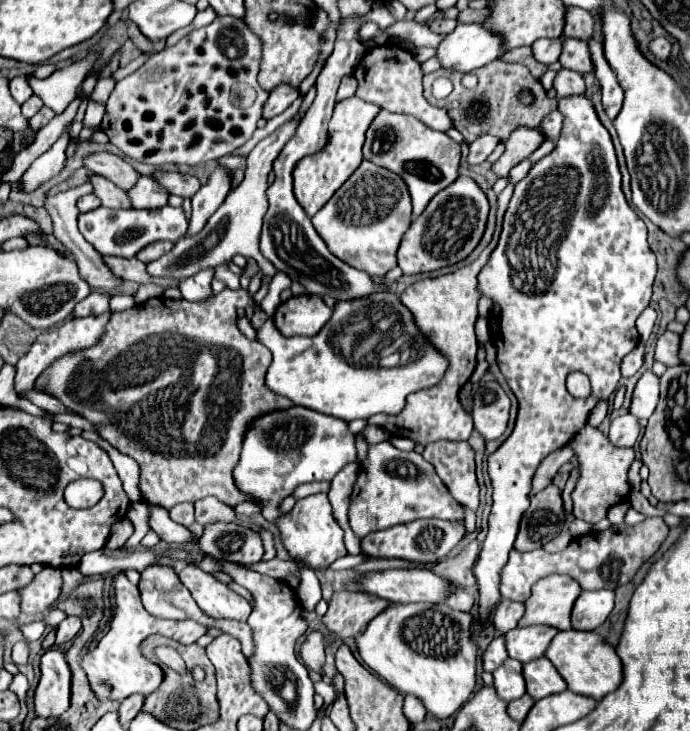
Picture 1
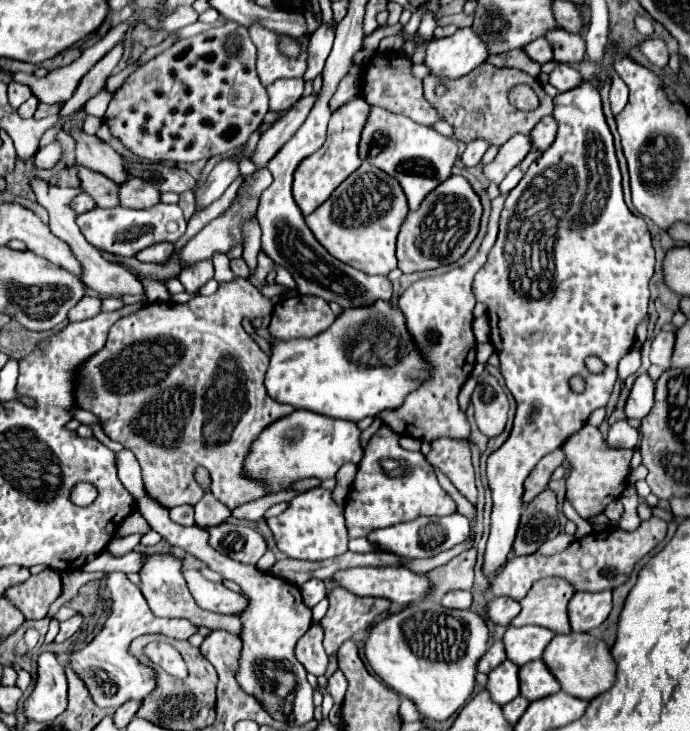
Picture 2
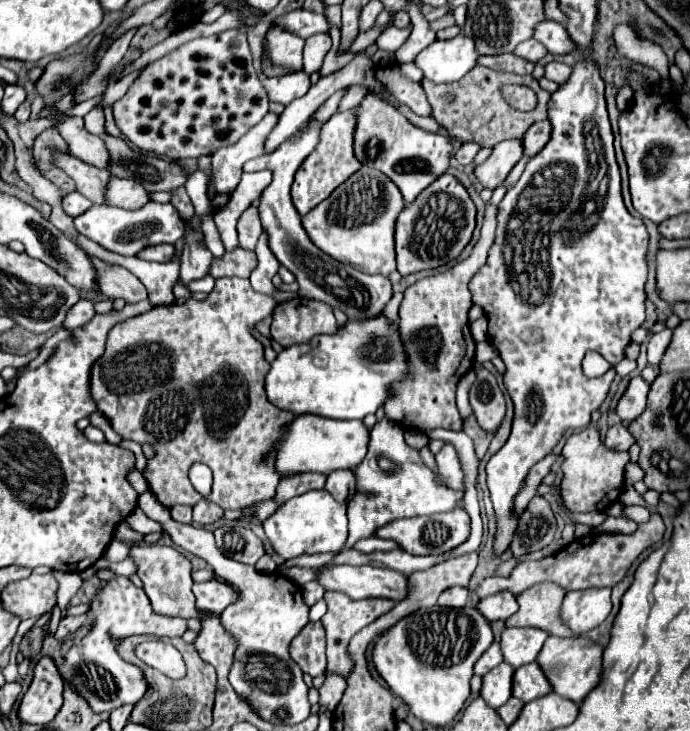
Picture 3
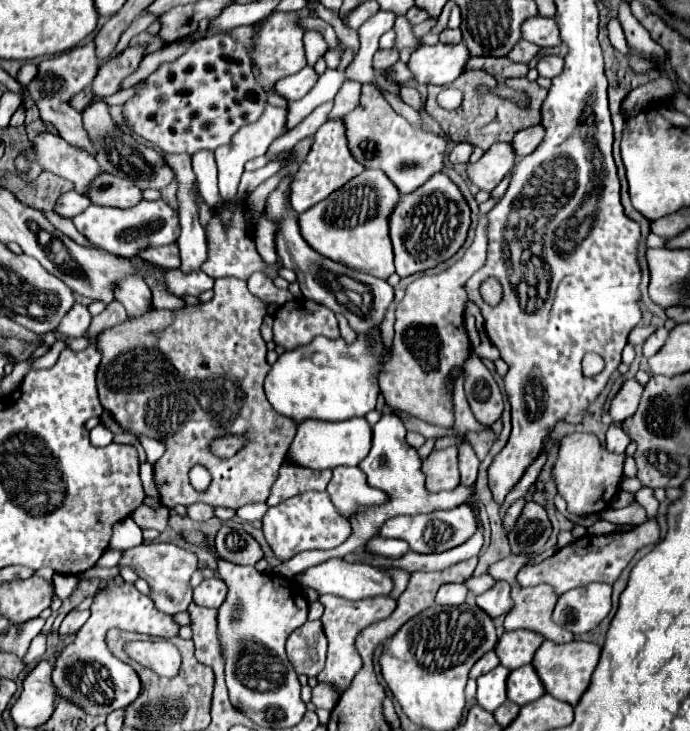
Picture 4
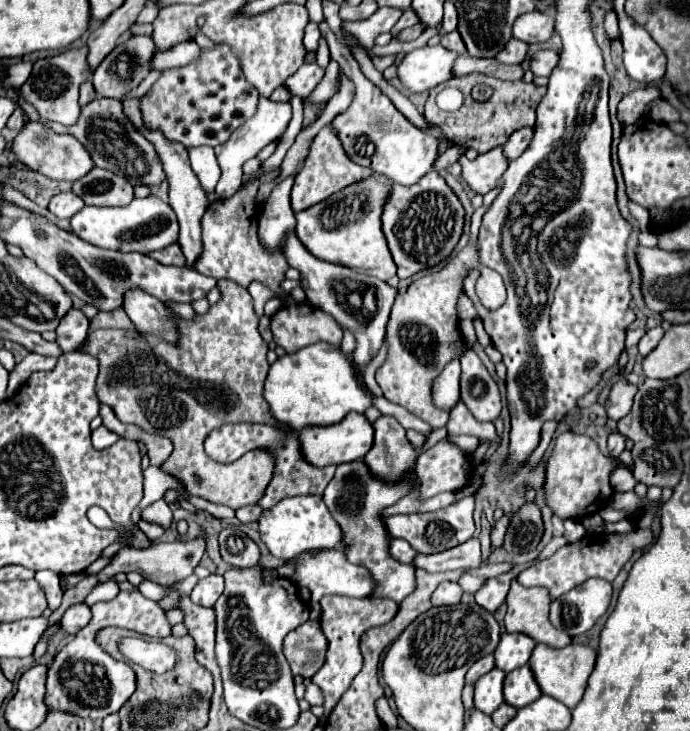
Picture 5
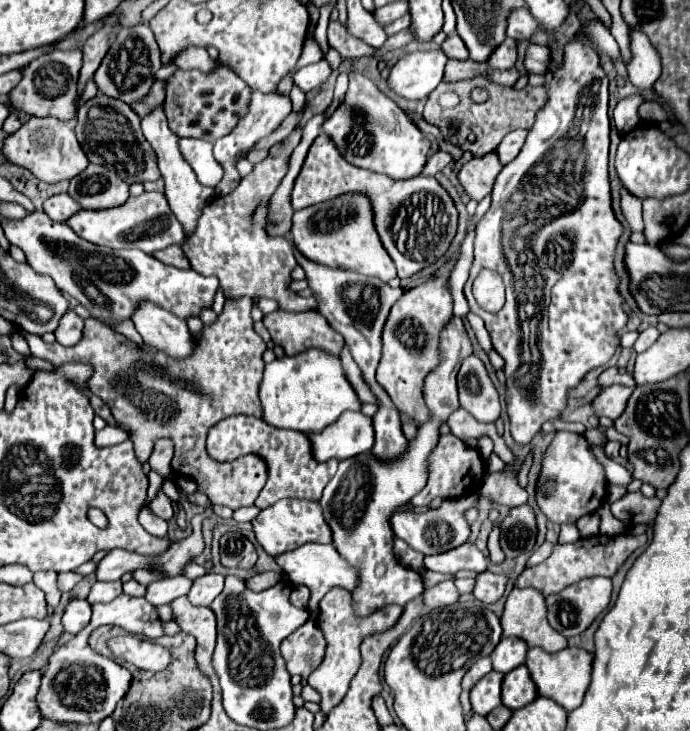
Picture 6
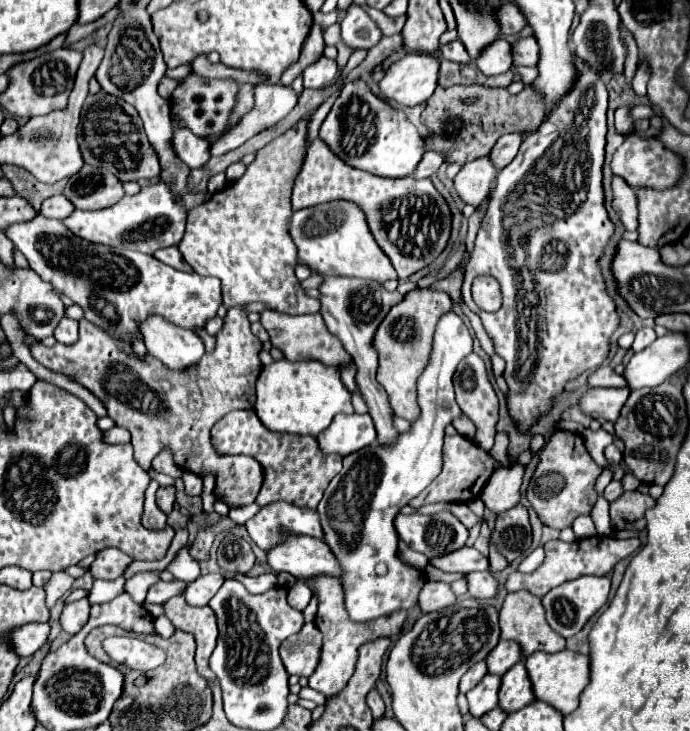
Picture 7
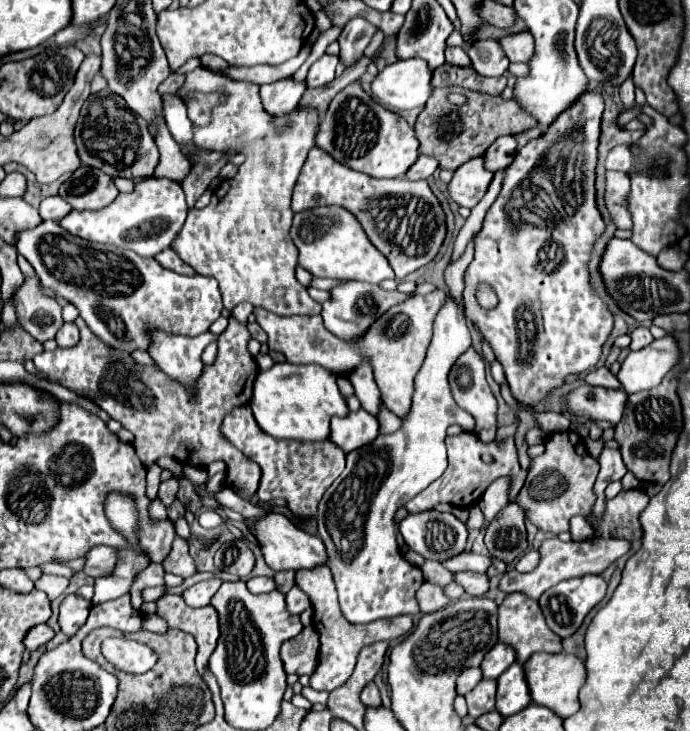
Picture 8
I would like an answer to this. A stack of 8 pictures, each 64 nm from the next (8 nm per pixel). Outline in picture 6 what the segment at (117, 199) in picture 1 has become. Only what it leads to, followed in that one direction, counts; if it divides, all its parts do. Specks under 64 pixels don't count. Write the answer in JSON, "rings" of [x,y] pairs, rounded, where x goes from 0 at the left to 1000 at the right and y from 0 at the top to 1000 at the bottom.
{"rings":[[[78,159],[43,161],[38,170],[32,170],[26,181],[9,186],[3,197],[3,213],[17,224],[43,233],[61,249],[101,246],[104,241],[110,241],[116,233],[128,227],[128,216],[122,213],[110,192],[107,175],[110,175],[110,159],[101,164],[87,164]]]}

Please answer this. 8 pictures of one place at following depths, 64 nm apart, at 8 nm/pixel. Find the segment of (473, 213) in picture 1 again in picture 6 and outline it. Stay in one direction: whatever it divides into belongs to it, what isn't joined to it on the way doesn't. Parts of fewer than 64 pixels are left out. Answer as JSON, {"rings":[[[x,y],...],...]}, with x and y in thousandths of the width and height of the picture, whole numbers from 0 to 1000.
{"rings":[[[467,181],[449,200],[441,227],[426,249],[423,285],[438,287],[443,282],[481,274],[493,265],[528,265],[536,274],[545,317],[577,367],[577,380],[594,380],[641,353],[661,320],[664,290],[655,271],[632,249],[632,244],[603,241],[594,246],[568,246],[557,238],[516,230],[487,208],[481,192],[475,192]]]}

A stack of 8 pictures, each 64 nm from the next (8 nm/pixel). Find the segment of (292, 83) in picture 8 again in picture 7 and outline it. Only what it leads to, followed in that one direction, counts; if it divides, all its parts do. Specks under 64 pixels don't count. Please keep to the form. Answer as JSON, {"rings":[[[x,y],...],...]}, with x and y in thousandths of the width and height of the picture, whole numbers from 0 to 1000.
{"rings":[[[377,115],[368,123],[368,150],[362,159],[354,159],[354,164],[319,192],[319,197],[307,200],[307,213],[322,213],[330,205],[345,202],[368,183],[394,175],[400,167],[406,167],[432,140],[432,129],[423,123],[423,118],[412,115]]]}

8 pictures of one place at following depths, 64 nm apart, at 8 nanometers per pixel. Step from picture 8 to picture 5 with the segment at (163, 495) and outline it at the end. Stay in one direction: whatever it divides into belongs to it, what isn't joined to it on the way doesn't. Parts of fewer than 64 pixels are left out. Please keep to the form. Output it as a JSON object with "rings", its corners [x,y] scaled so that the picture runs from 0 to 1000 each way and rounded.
{"rings":[[[232,681],[229,687],[217,689],[214,695],[206,698],[206,709],[214,711],[214,714],[226,714],[226,717],[235,717],[238,722],[243,722],[249,717],[249,698],[246,692],[241,689],[238,681]]]}

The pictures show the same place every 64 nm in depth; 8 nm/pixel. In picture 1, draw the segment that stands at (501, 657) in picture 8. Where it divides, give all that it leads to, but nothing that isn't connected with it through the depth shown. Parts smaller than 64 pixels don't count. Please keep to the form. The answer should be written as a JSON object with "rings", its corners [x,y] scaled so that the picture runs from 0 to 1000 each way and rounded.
{"rings":[[[762,856],[745,859],[733,867],[733,889],[736,897],[751,906],[768,906],[788,897],[794,881],[809,867],[806,859],[794,856]]]}

